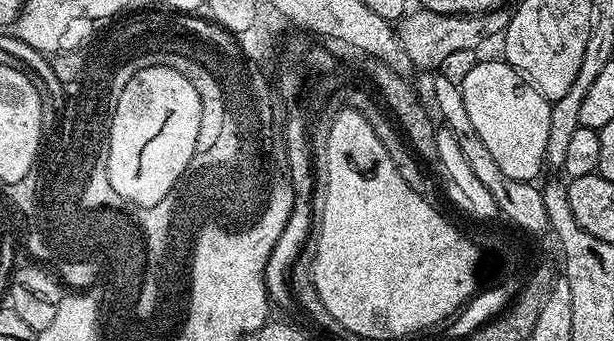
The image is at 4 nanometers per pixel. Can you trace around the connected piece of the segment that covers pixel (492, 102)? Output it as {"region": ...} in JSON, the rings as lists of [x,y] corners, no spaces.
{"region":[[[498,58],[488,63],[476,61],[462,81],[465,110],[473,120],[477,137],[489,149],[504,173],[526,183],[538,180],[549,145],[549,113],[551,103],[520,72]]]}

